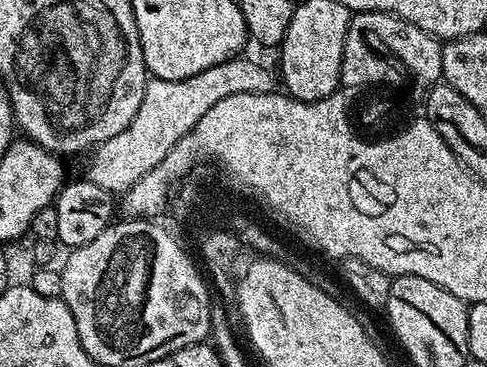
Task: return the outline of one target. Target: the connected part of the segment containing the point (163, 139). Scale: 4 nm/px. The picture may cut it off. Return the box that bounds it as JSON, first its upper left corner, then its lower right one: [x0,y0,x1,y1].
[84,58,275,197]

